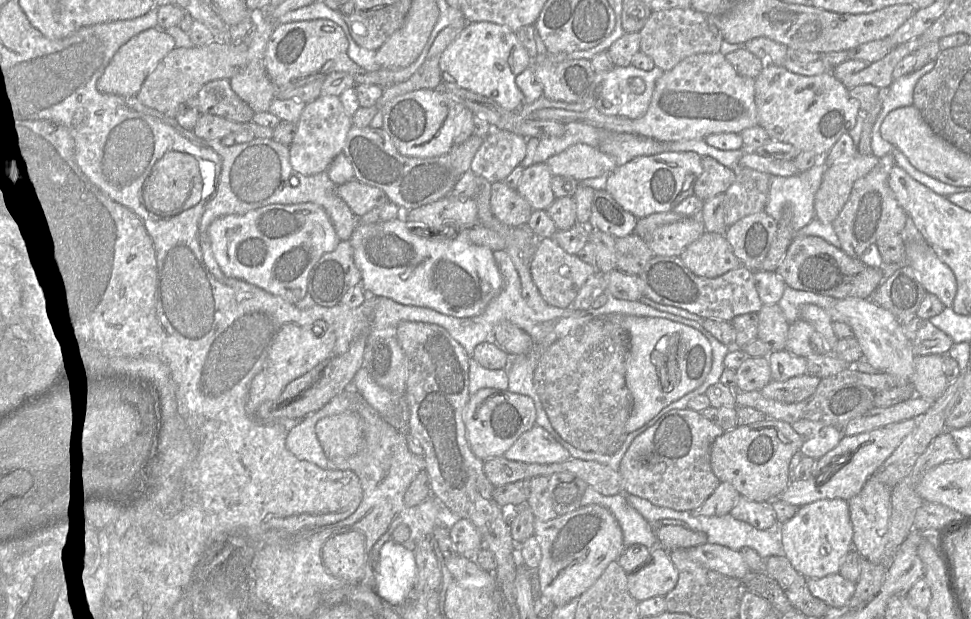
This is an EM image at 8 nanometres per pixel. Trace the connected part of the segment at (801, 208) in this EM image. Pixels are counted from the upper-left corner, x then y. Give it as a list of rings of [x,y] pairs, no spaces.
[[[824,158],[807,171],[793,176],[770,176],[768,200],[764,211],[777,222],[782,209],[792,209],[792,228],[795,233],[815,218],[814,200],[828,168]]]

